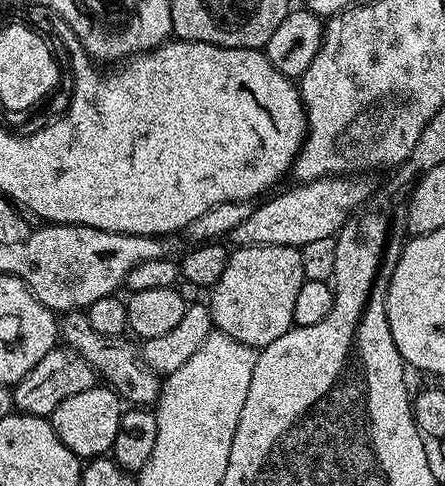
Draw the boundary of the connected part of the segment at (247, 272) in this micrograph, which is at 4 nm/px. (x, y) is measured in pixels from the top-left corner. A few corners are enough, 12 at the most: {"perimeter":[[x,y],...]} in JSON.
{"perimeter":[[239,245],[209,291],[218,334],[262,349],[293,326],[298,247]]}

